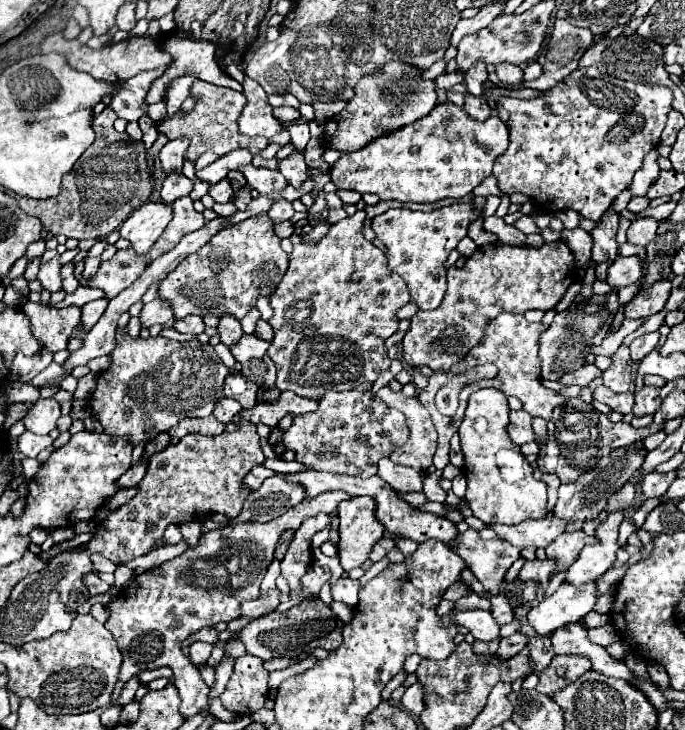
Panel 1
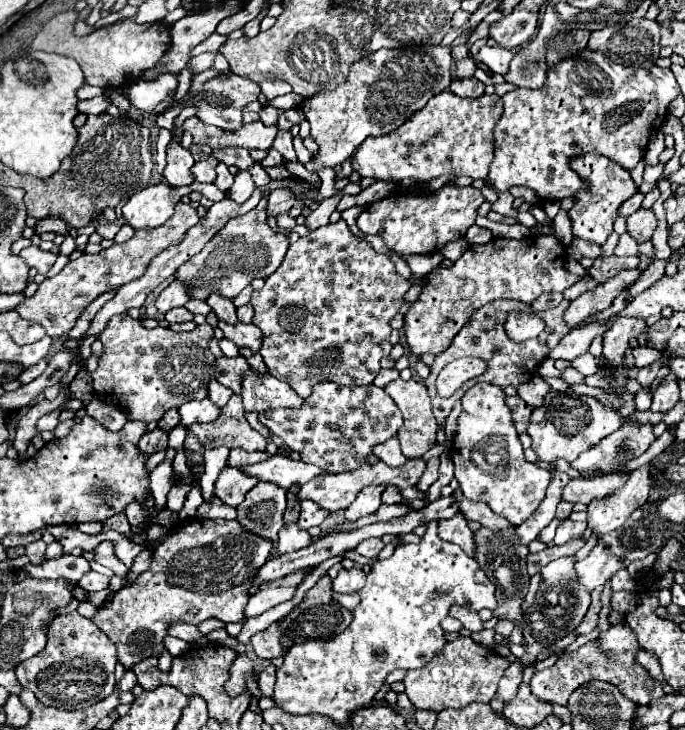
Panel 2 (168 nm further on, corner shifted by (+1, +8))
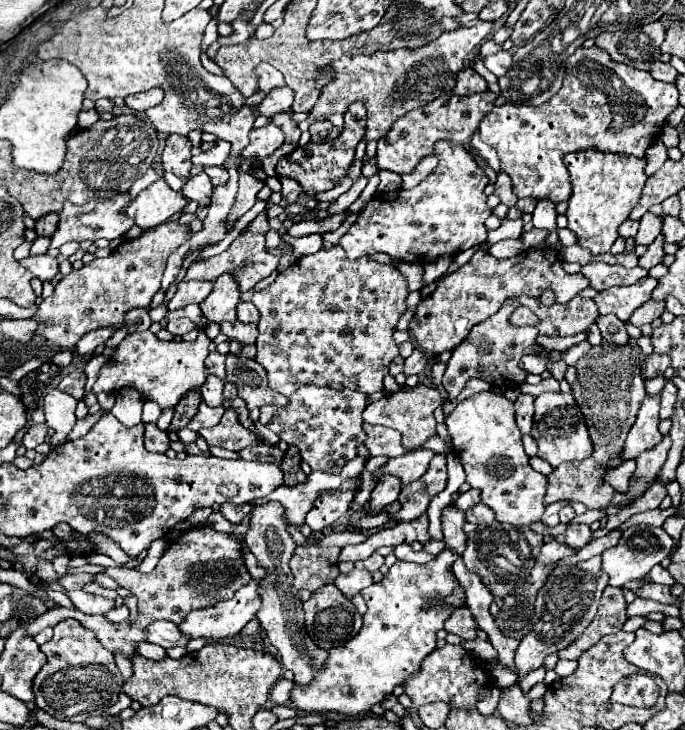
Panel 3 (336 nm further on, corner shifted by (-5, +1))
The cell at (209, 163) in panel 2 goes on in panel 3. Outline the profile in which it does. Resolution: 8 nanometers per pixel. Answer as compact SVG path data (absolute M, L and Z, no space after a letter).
M198 173L196 177L190 177L190 179L184 183L184 187L182 187L182 195L184 195L186 199L194 199L194 201L198 201L200 207L204 207L204 205L210 203L212 189L214 189L214 185L212 185L210 177L208 177L206 173Z

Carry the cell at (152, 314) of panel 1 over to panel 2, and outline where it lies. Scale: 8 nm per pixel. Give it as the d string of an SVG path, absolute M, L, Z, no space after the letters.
M172 282L166 290L160 292L158 300L156 300L156 308L158 312L168 312L170 308L176 308L176 306L184 306L186 302L190 300L188 296L188 288L184 288L184 284L180 282Z

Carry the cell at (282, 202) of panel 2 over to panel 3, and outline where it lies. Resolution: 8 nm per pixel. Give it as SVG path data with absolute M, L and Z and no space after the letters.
M278 177L280 181L282 181L282 197L288 201L288 205L292 205L292 203L296 203L298 201L298 195L302 193L302 189L300 189L300 185L294 181L294 179L284 179L284 177Z

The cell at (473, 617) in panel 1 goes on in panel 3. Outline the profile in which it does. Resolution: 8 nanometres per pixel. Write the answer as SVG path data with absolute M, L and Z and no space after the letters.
M460 607L458 611L454 611L454 615L450 615L450 619L446 619L444 629L448 633L460 635L462 639L476 639L476 623L474 623L474 617L468 607Z

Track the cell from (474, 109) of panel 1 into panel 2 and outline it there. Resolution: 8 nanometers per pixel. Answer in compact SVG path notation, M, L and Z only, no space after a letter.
M474 76L472 78L462 78L462 80L452 80L450 84L450 90L456 94L456 96L462 96L462 98L478 98L484 94L484 84L480 80L476 80Z

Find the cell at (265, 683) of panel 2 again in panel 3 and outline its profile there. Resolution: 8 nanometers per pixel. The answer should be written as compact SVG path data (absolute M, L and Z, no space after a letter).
M280 679L272 689L270 689L270 701L276 705L284 705L288 701L288 691L290 687L294 687L292 681L288 679Z

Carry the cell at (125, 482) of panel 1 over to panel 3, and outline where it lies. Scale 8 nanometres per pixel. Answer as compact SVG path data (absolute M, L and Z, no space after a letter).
M146 425L146 433L144 433L144 443L146 449L152 453L166 453L170 449L170 439L166 431L160 431L156 425Z

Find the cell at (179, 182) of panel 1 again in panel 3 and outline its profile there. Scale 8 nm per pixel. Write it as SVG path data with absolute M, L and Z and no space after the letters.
M168 135L166 147L162 151L162 167L164 167L164 171L170 171L170 173L178 175L180 179L188 179L190 169L192 169L190 149L192 149L192 143L188 141L188 137Z

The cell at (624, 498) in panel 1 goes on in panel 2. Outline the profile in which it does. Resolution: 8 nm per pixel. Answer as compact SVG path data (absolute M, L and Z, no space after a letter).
M604 474L600 478L586 478L586 480L570 480L564 486L564 496L562 500L568 500L572 504L582 502L582 504L590 504L592 500L598 498L606 498L608 494L612 494L616 488L624 486L624 482L628 480L628 474Z

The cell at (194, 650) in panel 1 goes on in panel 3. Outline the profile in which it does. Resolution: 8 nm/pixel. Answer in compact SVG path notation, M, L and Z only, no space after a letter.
M158 621L158 623L152 623L148 627L148 637L146 641L150 643L156 643L156 645L162 645L164 649L170 649L174 645L186 645L190 641L188 635L184 635L178 625L170 623L170 621Z

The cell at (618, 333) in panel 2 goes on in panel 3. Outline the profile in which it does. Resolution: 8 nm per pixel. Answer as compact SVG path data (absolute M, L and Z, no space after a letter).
M648 301L648 303L644 303L642 307L638 307L636 311L634 311L634 315L630 317L630 323L634 325L634 327L642 327L642 325L648 325L648 323L652 323L656 317L660 317L662 313L664 313L664 303L658 303L658 301Z

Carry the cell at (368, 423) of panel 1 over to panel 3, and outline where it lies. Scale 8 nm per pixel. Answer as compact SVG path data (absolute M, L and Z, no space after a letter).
M300 387L286 407L266 405L260 409L260 423L274 431L288 445L298 447L300 457L314 469L338 475L342 467L358 455L358 445L366 441L362 413L370 405L370 397L358 391L334 391L330 387Z

